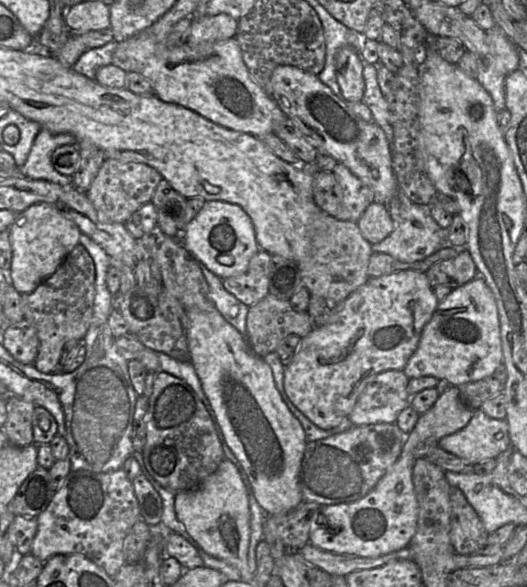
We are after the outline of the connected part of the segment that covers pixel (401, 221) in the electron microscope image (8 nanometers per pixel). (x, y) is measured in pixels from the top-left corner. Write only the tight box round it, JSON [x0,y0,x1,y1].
[372,190,453,262]

